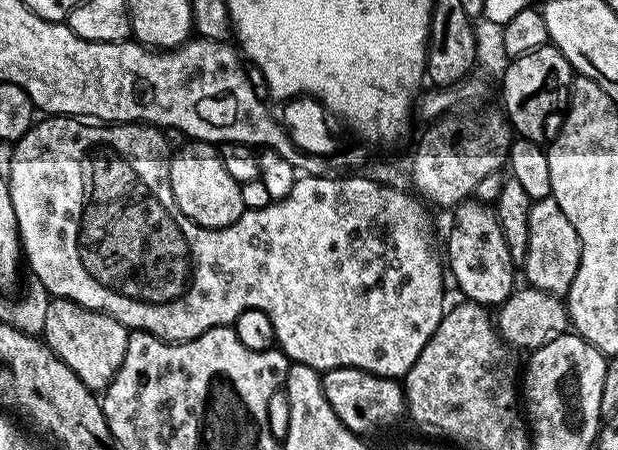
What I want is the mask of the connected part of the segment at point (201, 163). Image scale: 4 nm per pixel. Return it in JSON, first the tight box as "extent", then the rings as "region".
{"extent":[169,140,245,228],"region":[[[204,140],[187,142],[172,153],[169,161],[171,194],[187,218],[204,228],[226,228],[234,224],[245,213],[243,194],[239,182],[227,174],[218,149]]]}

